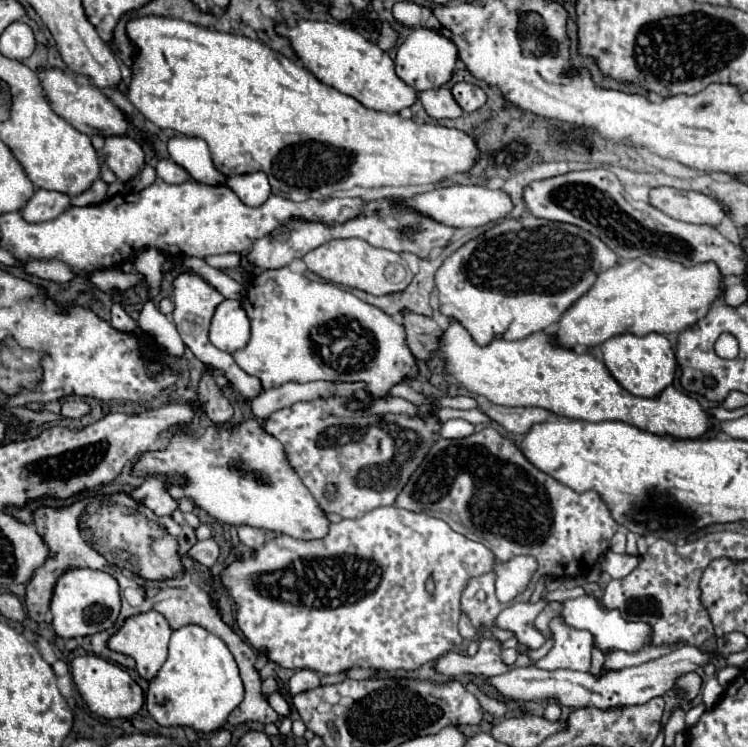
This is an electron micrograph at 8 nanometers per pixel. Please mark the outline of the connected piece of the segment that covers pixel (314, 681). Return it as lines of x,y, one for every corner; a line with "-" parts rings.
297,669
293,673
293,677
289,679
289,687
291,687
291,693
303,693
303,691
309,691
309,689
315,689
319,687
321,681
319,681
319,675
311,669

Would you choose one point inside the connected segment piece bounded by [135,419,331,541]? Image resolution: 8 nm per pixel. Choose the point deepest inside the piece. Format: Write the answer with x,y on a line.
243,478

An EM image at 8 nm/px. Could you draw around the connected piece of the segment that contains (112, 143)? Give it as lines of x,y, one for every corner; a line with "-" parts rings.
107,137
103,155
105,155
105,165
123,183
131,181
145,163
141,145
131,137

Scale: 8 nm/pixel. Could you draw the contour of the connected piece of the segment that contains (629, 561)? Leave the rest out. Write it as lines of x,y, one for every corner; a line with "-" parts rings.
607,551
599,559
599,569
607,571
613,579
621,579
621,577
627,577
637,567
637,563
639,563
639,557
627,557
625,553
617,555
613,551

